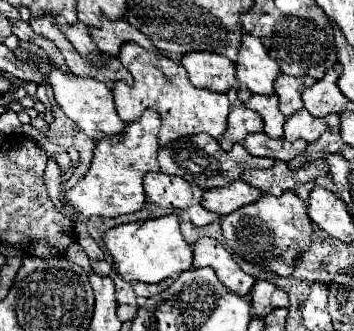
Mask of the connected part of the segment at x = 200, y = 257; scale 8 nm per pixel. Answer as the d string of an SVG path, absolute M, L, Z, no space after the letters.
M202 236L194 244L194 268L204 266L212 266L224 286L228 286L228 290L236 294L248 294L256 282L254 276L246 274L238 266L236 258L216 238Z

